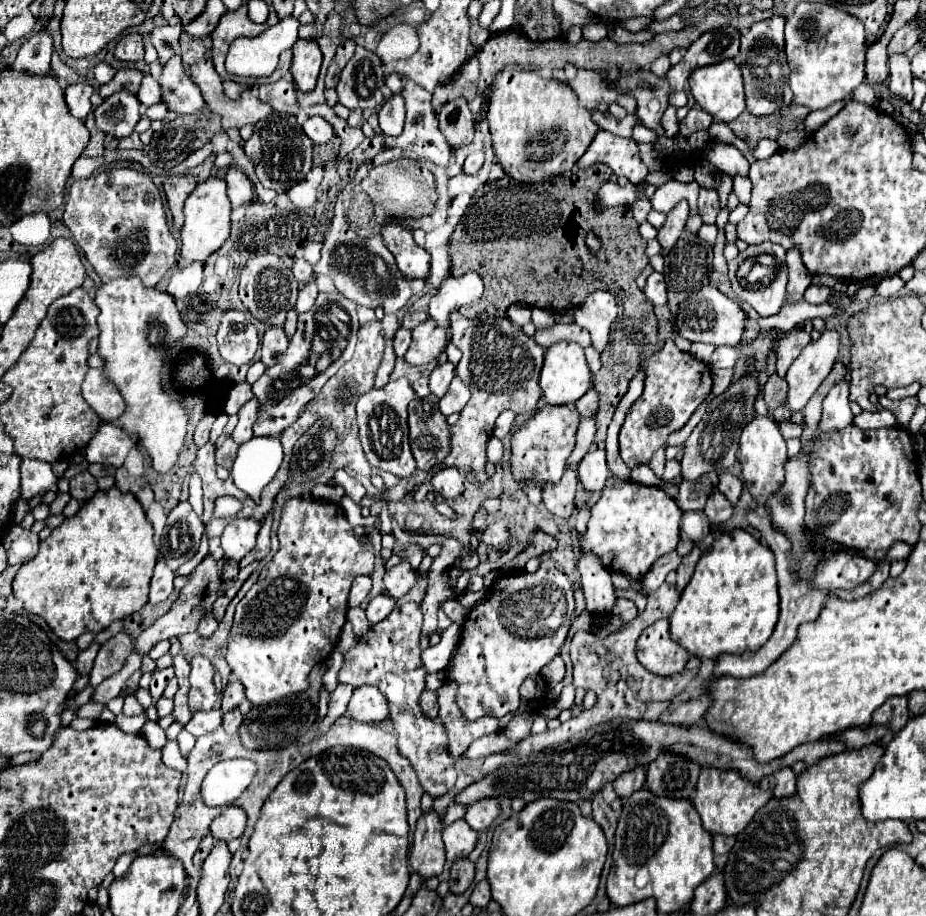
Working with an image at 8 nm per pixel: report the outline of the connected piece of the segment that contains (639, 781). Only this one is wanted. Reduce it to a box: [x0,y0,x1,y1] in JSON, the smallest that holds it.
[613,765,645,797]

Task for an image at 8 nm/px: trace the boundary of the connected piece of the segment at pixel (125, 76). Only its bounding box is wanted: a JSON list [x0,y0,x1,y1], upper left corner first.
[99,67,145,99]

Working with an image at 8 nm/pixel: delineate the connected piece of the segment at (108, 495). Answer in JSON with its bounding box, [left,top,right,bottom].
[13,485,159,641]

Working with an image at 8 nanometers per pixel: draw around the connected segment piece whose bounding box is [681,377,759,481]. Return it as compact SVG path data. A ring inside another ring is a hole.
M743 377L735 383L731 383L725 393L721 393L719 397L709 401L705 417L693 429L691 437L685 441L685 447L683 447L685 453L681 459L681 477L685 481L695 481L709 471L717 471L717 473L725 471L727 467L731 467L737 461L741 429L749 423L749 417L753 417L753 413L755 413L753 403L755 403L757 393L759 393L757 379Z

